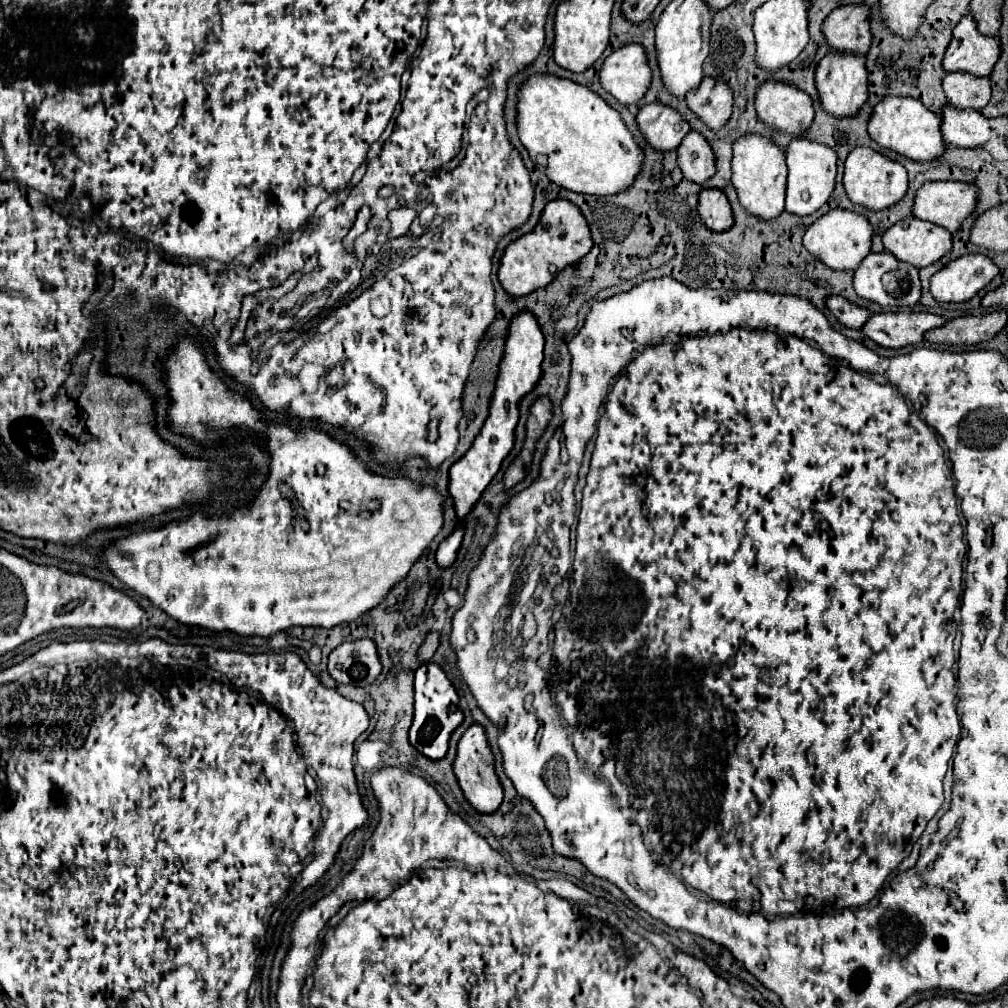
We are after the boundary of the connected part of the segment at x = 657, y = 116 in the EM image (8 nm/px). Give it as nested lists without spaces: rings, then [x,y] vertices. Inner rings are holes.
[[[661,102],[641,106],[637,122],[647,142],[661,152],[675,150],[681,140],[691,132],[689,122],[685,122],[675,108],[665,106]]]

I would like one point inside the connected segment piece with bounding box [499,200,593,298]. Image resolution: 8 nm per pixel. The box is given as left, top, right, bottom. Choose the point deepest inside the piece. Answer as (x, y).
(562, 238)

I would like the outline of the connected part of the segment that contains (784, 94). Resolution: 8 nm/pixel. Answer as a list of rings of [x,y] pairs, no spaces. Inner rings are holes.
[[[767,80],[757,88],[755,110],[759,120],[783,132],[803,132],[813,122],[813,100],[793,84]]]

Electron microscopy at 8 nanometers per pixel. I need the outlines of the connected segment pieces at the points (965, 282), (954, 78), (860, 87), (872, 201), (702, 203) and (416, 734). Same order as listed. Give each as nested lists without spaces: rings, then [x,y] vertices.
[[[965,254],[931,276],[931,294],[939,302],[965,302],[983,290],[999,268],[985,254]]]
[[[947,72],[943,78],[943,90],[949,104],[981,110],[991,98],[991,80],[971,76],[969,72]]]
[[[827,52],[817,64],[815,84],[819,90],[821,104],[827,112],[835,116],[853,116],[861,104],[867,100],[867,70],[865,54],[847,54],[847,52]]]
[[[859,146],[859,148],[853,148],[845,160],[843,184],[845,184],[847,196],[851,198],[851,202],[867,206],[871,210],[885,210],[905,196],[905,192],[907,192],[907,170],[899,162],[891,160],[889,156],[883,156],[881,152]]]
[[[705,188],[699,194],[699,214],[713,232],[723,232],[733,226],[731,204],[719,188]]]
[[[427,662],[415,672],[415,718],[413,726],[409,730],[409,740],[411,744],[427,758],[439,760],[447,754],[449,750],[449,738],[451,732],[463,722],[463,710],[457,714],[459,706],[459,696],[447,678],[447,674],[441,670],[439,664]]]

